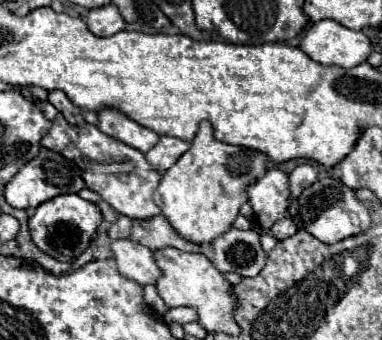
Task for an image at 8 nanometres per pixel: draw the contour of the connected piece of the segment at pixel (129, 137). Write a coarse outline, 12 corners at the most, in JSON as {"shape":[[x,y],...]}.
{"shape":[[117,109],[99,111],[99,129],[141,153],[159,141]]}

